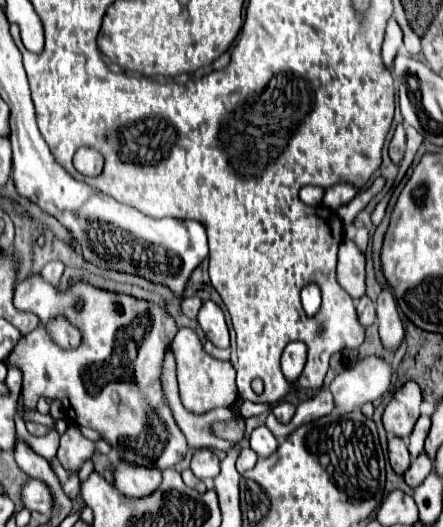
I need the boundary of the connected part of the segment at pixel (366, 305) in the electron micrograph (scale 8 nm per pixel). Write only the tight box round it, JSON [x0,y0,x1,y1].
[357,295,375,327]

